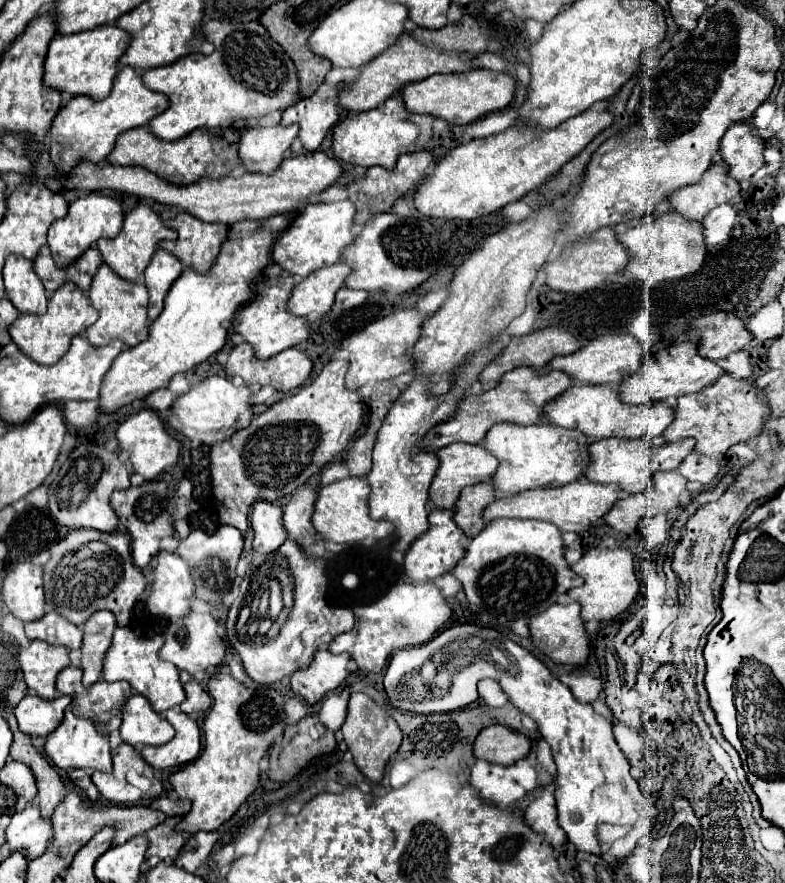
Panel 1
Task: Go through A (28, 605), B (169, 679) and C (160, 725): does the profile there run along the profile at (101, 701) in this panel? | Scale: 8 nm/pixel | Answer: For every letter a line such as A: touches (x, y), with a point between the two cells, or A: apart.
A: apart
B: touches (119, 680)
C: touches (122, 709)

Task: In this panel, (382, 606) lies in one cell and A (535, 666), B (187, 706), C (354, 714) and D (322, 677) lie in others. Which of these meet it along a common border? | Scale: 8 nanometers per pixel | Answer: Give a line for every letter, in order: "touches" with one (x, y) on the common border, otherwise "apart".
A: touches (411, 646)
B: apart
C: apart
D: touches (338, 653)

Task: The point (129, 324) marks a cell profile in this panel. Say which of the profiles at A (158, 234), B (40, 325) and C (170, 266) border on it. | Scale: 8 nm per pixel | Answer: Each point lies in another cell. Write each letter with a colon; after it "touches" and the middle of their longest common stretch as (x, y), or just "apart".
A: touches (120, 276)
B: touches (96, 312)
C: touches (147, 302)

